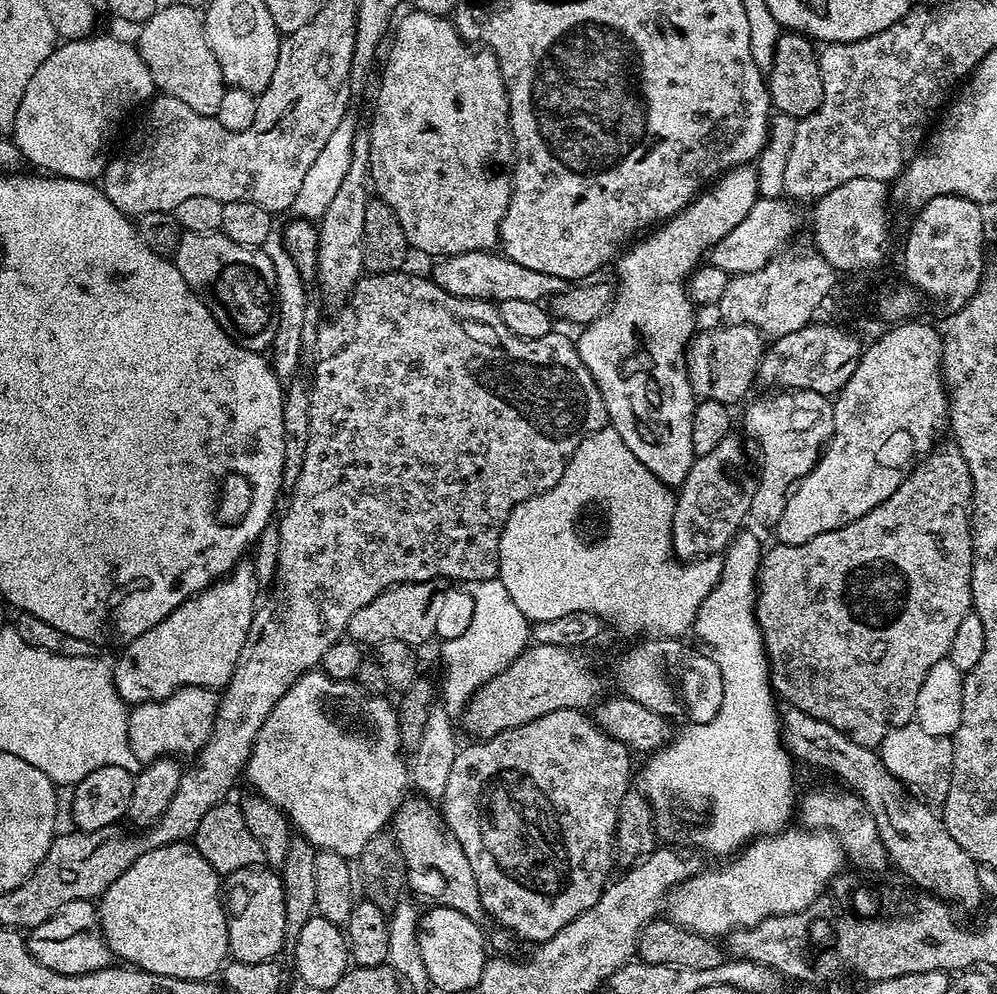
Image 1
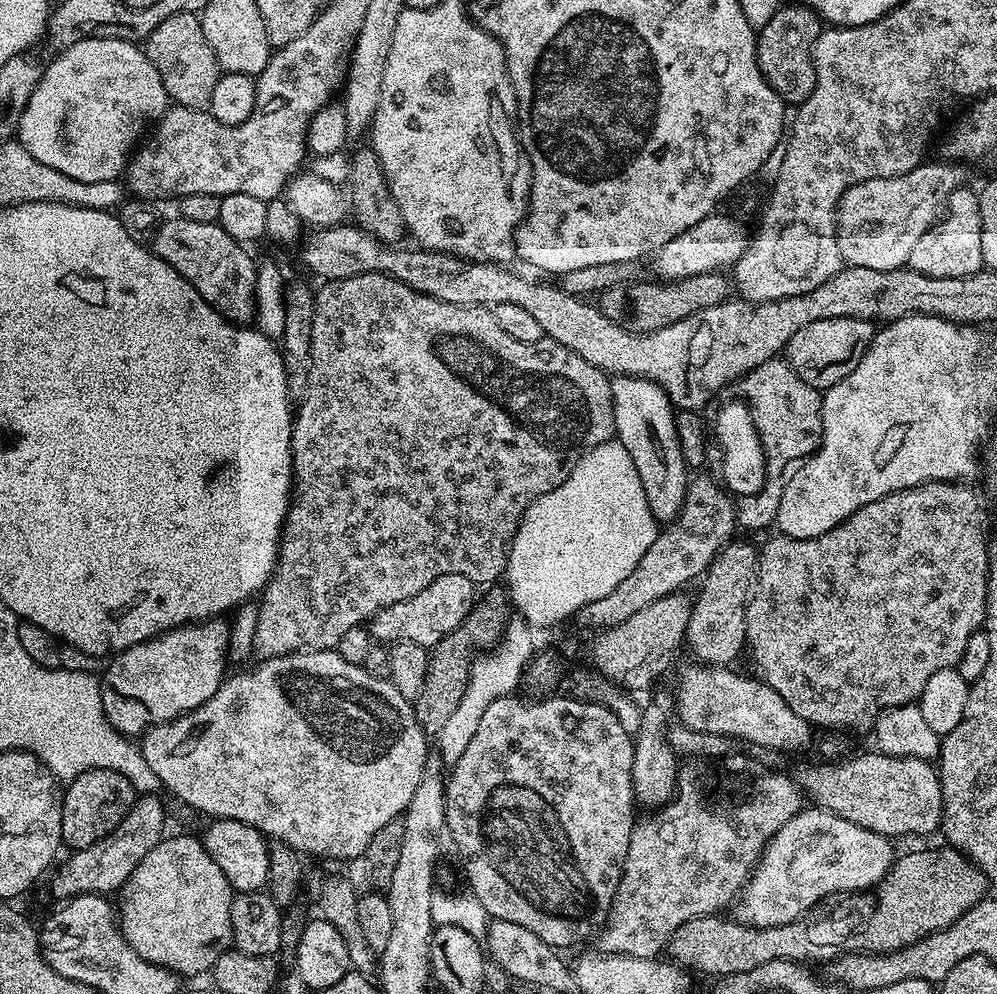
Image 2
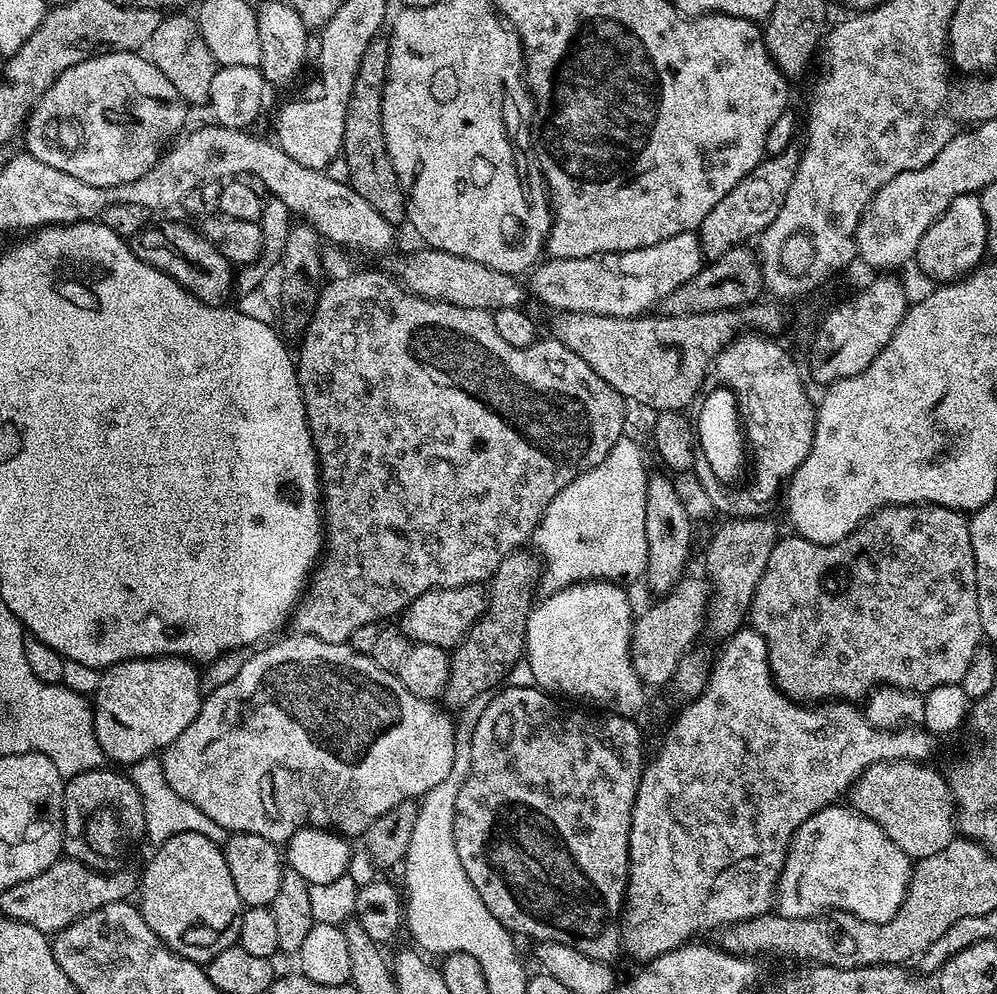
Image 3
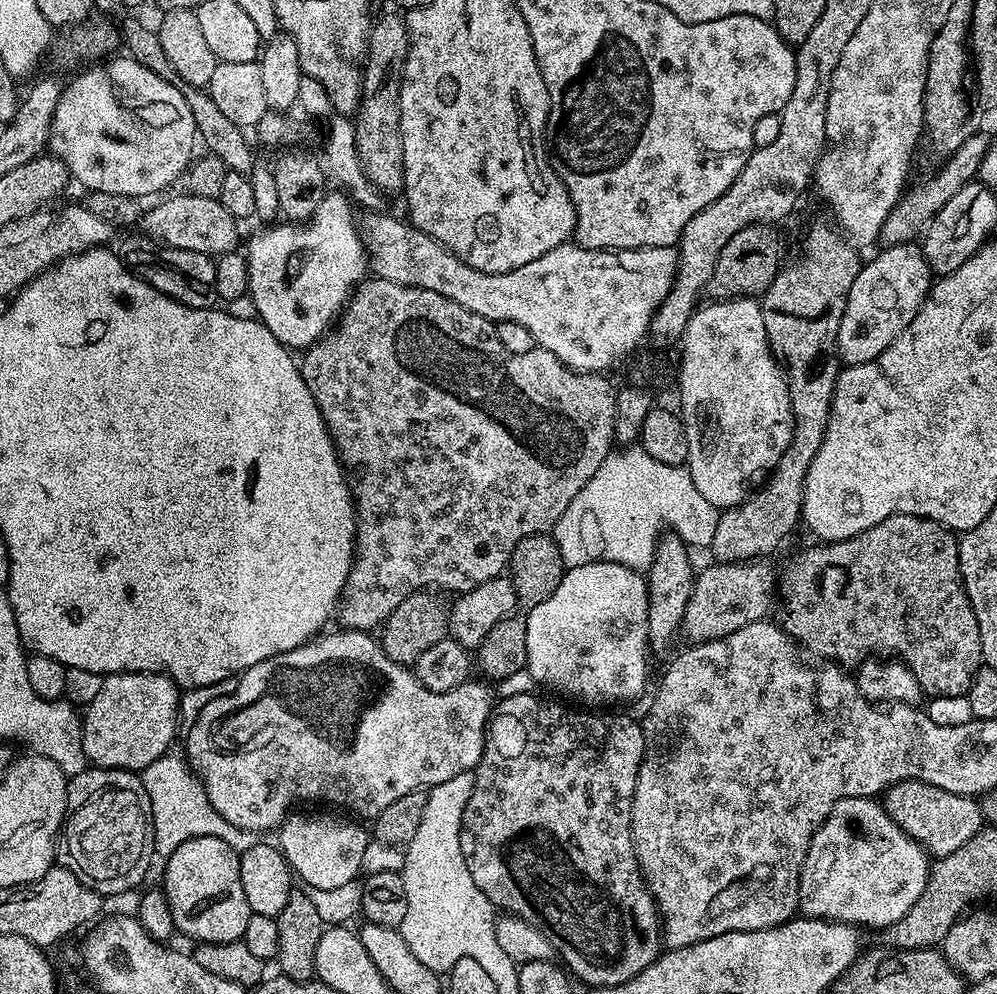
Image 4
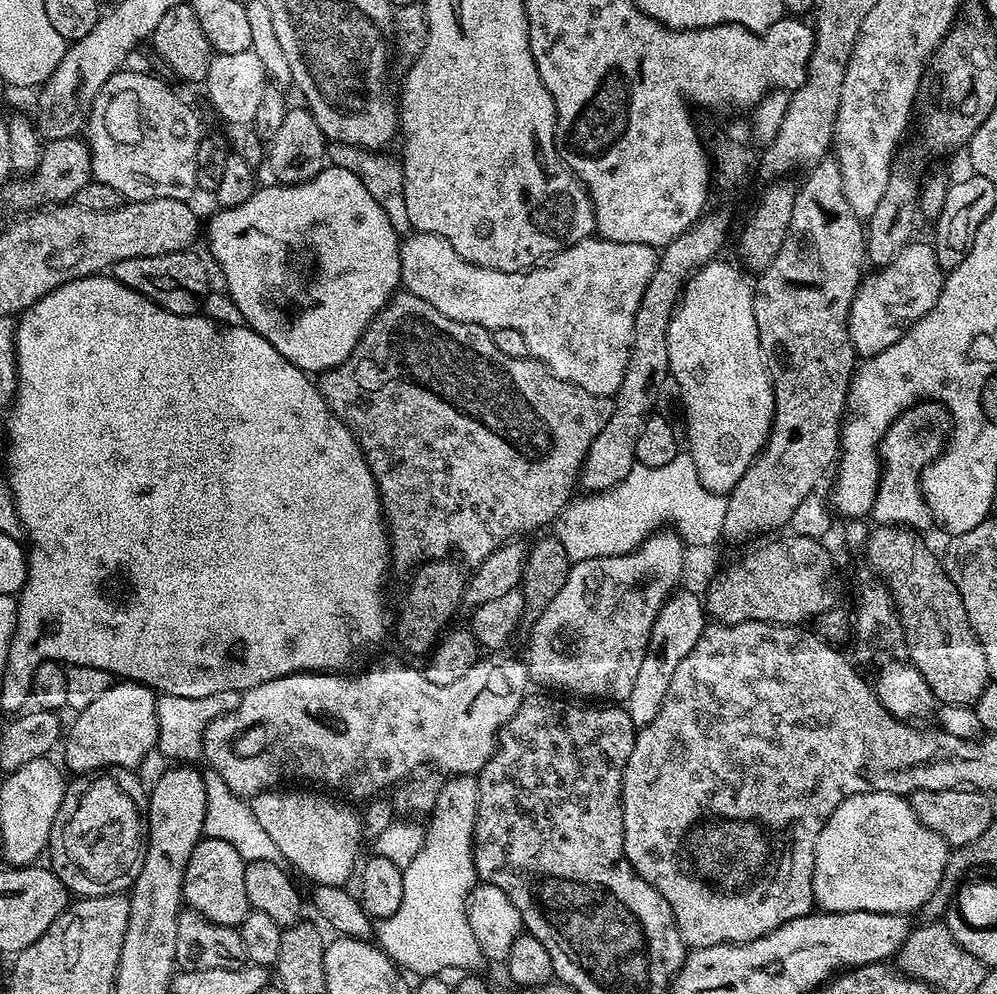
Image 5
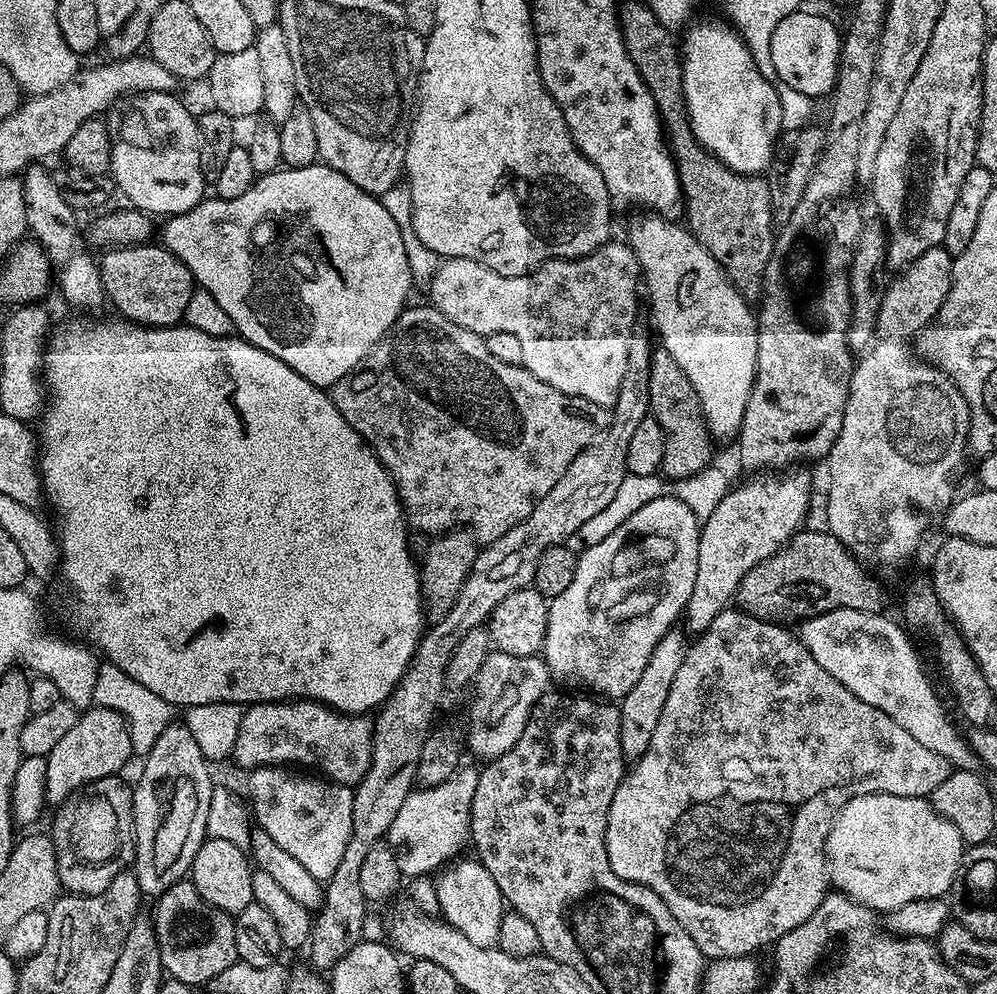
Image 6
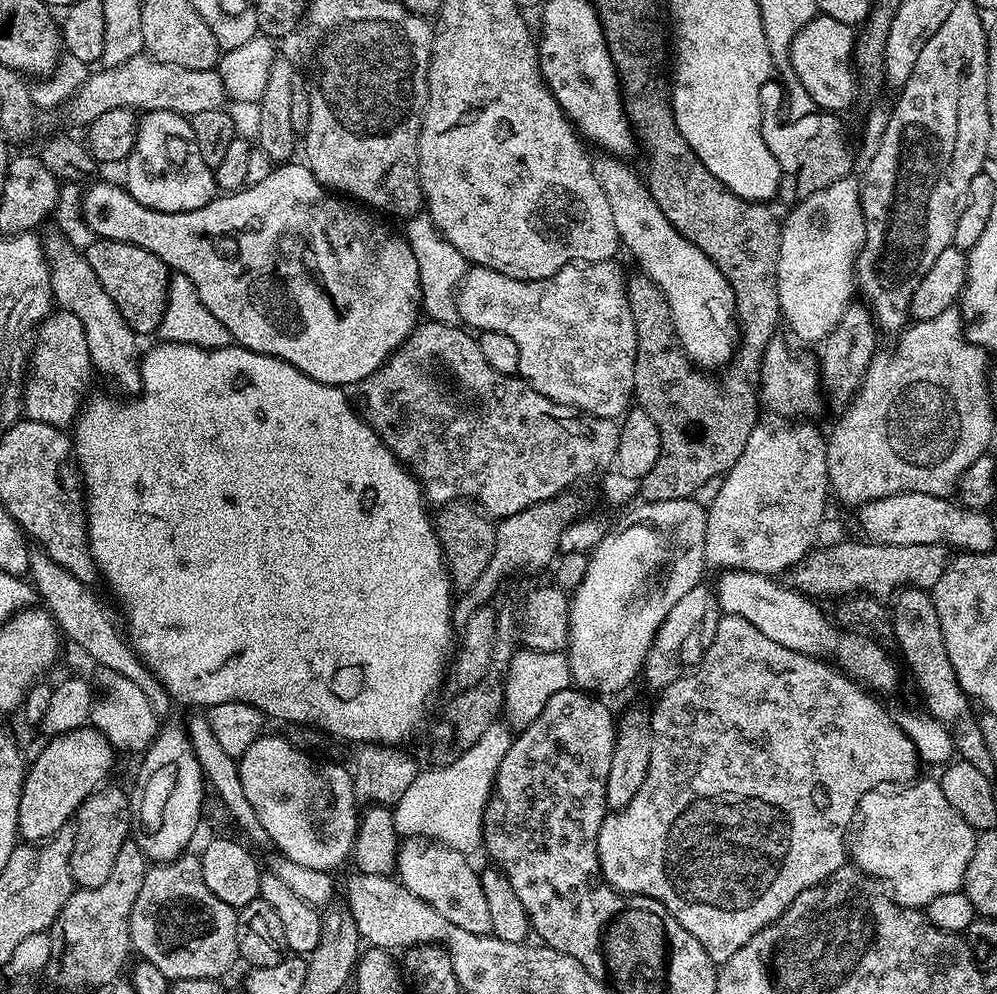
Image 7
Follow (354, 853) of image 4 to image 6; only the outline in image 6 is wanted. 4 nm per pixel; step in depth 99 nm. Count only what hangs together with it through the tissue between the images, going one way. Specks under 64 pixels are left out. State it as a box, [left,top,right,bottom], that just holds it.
[247,766,353,882]

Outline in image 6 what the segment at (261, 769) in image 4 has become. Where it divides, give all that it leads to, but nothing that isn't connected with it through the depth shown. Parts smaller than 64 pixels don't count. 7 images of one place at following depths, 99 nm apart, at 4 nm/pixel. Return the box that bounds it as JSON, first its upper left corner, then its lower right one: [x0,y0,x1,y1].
[231,650,553,786]

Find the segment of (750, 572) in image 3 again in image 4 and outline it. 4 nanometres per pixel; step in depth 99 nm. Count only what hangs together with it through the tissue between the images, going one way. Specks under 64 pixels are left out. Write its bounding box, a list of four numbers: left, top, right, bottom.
[711,224,862,564]

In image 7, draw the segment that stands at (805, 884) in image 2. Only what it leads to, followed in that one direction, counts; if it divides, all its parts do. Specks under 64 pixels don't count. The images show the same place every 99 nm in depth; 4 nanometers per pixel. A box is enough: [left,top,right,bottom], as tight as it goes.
[850,778,978,909]

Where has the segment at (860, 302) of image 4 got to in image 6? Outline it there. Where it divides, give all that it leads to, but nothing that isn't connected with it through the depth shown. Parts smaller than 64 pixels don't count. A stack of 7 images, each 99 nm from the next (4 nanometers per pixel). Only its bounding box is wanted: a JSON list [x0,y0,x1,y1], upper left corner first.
[876,246,952,341]

